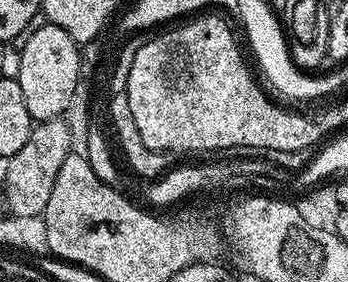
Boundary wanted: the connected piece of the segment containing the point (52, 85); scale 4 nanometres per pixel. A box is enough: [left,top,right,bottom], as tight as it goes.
[17,23,83,123]

